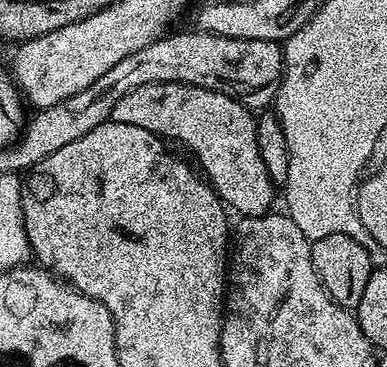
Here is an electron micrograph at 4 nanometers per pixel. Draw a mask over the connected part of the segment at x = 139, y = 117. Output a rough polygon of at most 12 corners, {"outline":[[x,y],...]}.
{"outline":[[154,82],[110,121],[184,142],[224,207],[268,213],[256,115],[230,94]]}

